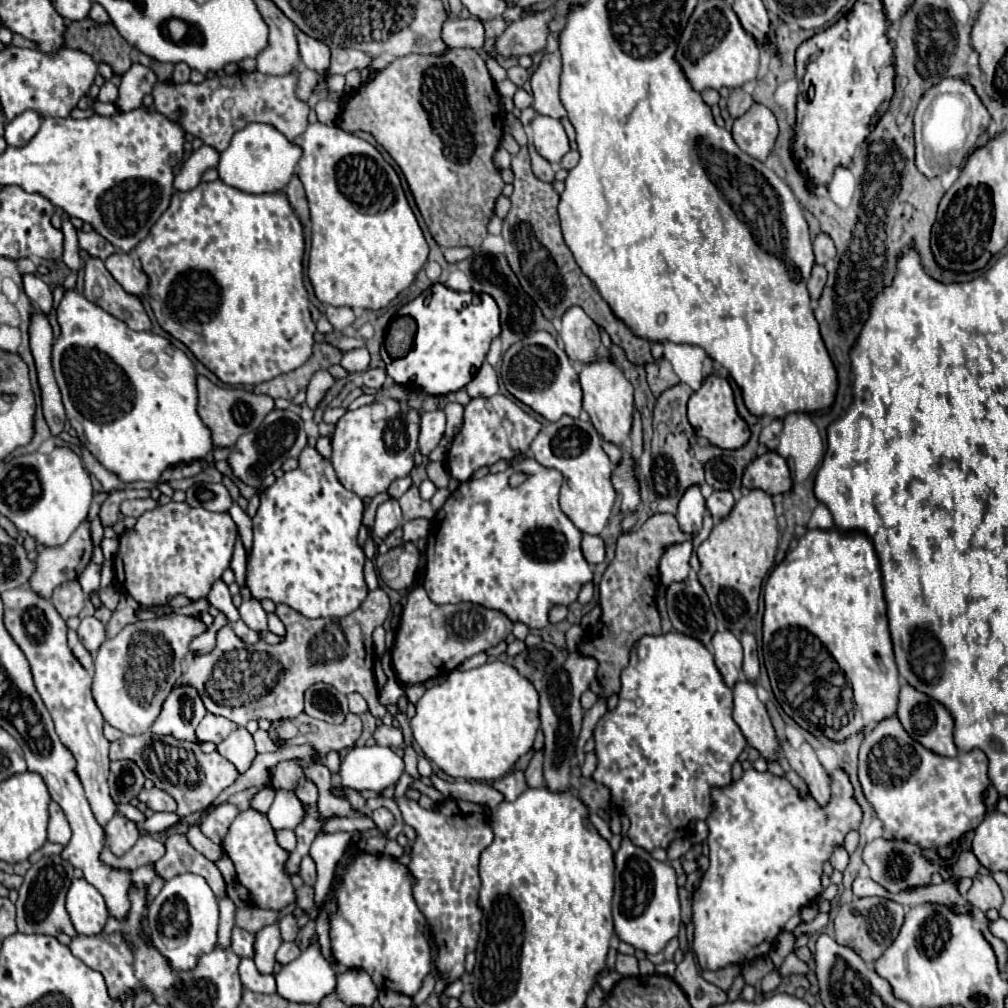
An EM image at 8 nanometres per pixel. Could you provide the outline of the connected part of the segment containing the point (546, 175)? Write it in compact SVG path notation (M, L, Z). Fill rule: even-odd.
M530 145L530 155L532 155L532 169L534 169L534 175L536 175L540 181L552 183L552 181L554 181L554 169L552 169L552 165L550 165L544 157L540 157L532 145Z

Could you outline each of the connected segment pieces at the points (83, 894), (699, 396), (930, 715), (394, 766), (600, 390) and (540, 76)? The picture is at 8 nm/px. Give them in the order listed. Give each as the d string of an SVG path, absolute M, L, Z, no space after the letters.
M74 879L66 895L66 911L82 935L98 935L108 919L104 897L86 879Z
M708 375L704 379L702 387L692 393L692 397L688 399L688 421L694 427L696 435L706 437L712 445L716 445L720 449L738 449L750 437L750 429L746 425L746 421L736 411L732 387L730 387L728 379L724 379L720 375Z
M904 683L900 689L900 699L898 699L898 719L904 725L904 729L916 739L920 741L924 747L928 747L930 751L938 753L938 755L946 755L946 757L956 757L958 749L954 745L954 719L950 715L950 711L938 703L936 699L916 691L912 685Z
M354 747L340 765L340 779L356 791L376 791L398 783L404 773L404 761L390 747Z
M598 355L596 361L582 365L580 385L584 393L584 409L588 411L594 427L602 433L606 441L612 441L618 447L624 445L624 441L630 435L630 427L632 427L634 399L632 399L632 385L624 377L620 365L610 361L608 355Z
M542 53L540 65L534 69L530 83L534 93L534 109L540 115L548 115L554 119L562 119L566 115L564 105L558 97L560 87L560 55Z

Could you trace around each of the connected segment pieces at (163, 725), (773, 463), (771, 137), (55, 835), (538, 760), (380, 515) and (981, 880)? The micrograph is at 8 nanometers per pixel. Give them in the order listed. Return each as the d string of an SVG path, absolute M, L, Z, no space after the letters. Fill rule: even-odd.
M178 683L164 701L162 713L152 725L152 733L196 743L196 727L206 713L200 695L192 687Z
M766 451L764 455L750 461L750 465L744 469L742 485L746 489L762 489L770 495L790 491L792 479L786 459L776 451Z
M754 103L740 119L734 119L732 137L736 145L758 161L766 161L778 137L778 125L772 111Z
M50 803L50 821L48 821L48 841L66 845L70 841L70 825L66 815L60 811L58 803Z
M544 749L534 753L528 769L526 769L526 781L528 781L528 787L542 787L542 761L544 761Z
M396 499L384 501L378 511L376 511L376 521L374 521L374 535L380 539L386 539L388 533L392 533L398 525L402 523L402 511Z
M976 875L972 879L972 887L970 887L966 899L972 907L976 907L980 911L1000 909L1002 901L1004 901L998 883L990 875Z

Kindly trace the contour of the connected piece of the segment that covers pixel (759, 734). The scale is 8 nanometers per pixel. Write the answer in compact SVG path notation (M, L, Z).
M740 679L734 685L734 721L742 729L748 745L756 747L764 759L776 759L776 751L780 749L774 727L770 723L770 717L766 713L764 703L756 695L756 683L748 683L748 679Z

